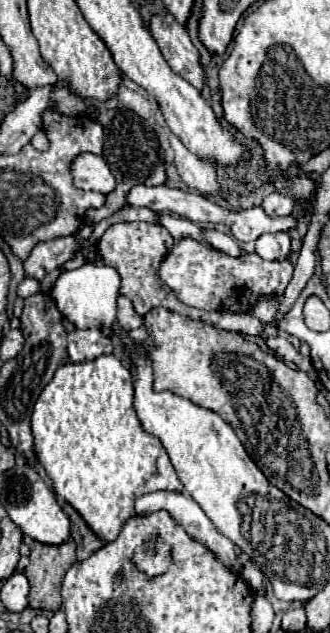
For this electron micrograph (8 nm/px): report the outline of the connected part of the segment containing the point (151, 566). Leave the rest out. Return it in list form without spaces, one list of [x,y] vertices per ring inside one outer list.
[[[153,539],[151,543],[155,545],[155,555],[147,555],[145,551],[147,545],[145,545],[135,553],[133,559],[135,559],[135,565],[143,569],[147,575],[161,575],[169,567],[169,547],[159,539]]]

